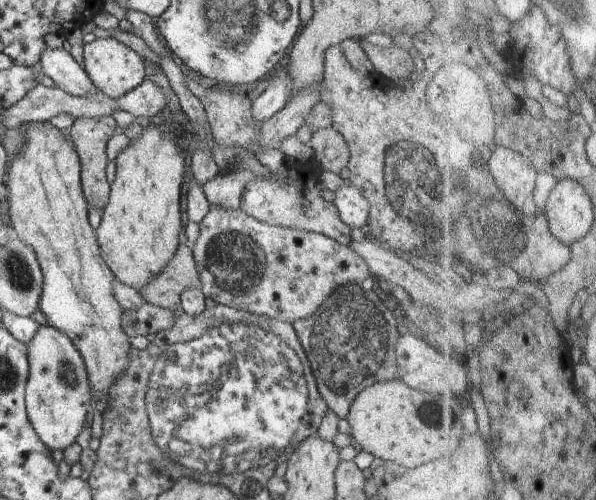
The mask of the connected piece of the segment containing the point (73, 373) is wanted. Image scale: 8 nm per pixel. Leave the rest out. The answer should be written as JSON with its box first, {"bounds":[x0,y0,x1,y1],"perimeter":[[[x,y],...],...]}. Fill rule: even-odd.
{"bounds":[25,326,92,452],"perimeter":[[[38,326],[26,345],[29,374],[25,385],[25,406],[28,419],[52,452],[64,450],[85,426],[92,401],[84,360],[72,340],[52,326]]]}

